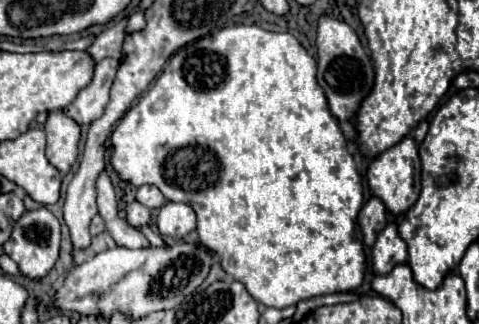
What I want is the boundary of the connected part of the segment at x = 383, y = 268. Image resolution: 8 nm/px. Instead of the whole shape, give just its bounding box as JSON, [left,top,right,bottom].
[371,223,407,275]

